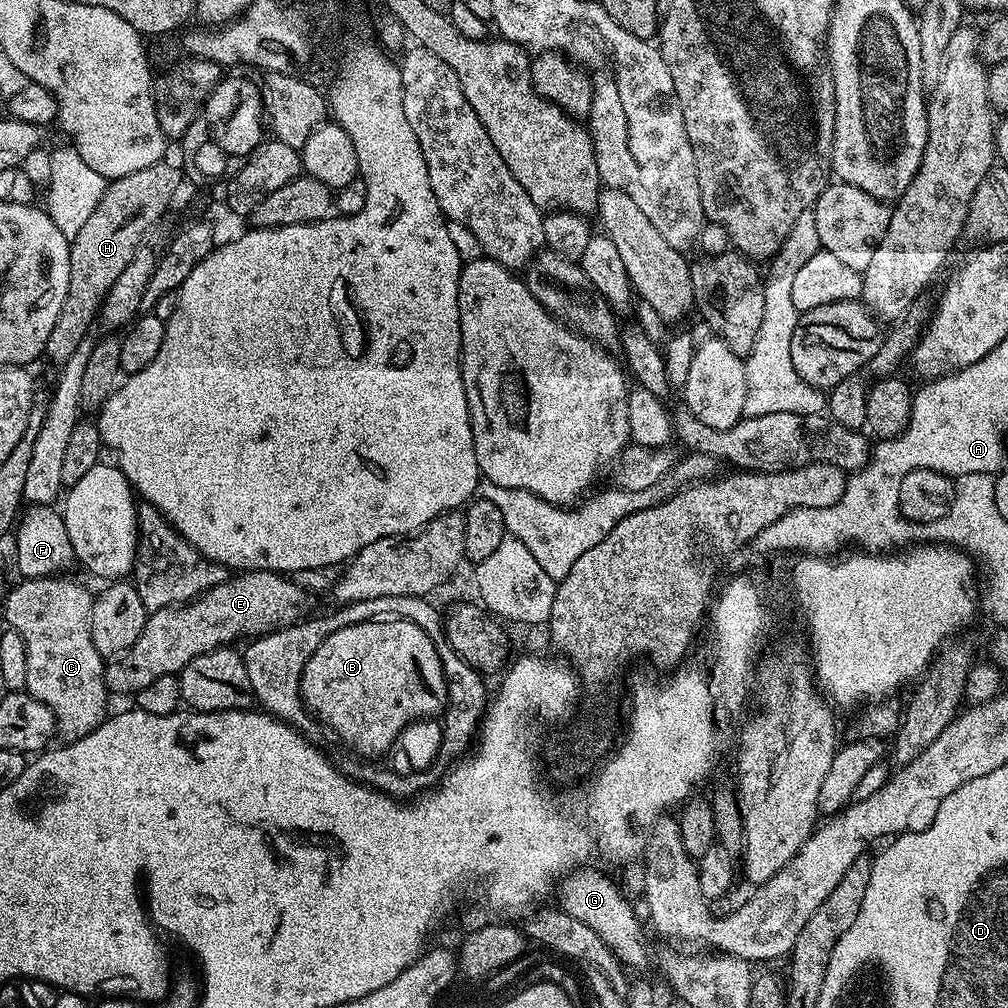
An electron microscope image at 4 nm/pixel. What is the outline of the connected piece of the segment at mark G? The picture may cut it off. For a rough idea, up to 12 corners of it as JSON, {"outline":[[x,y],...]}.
{"outline":[[581,866],[559,907],[590,926],[625,969],[647,966],[645,925],[610,877]]}

